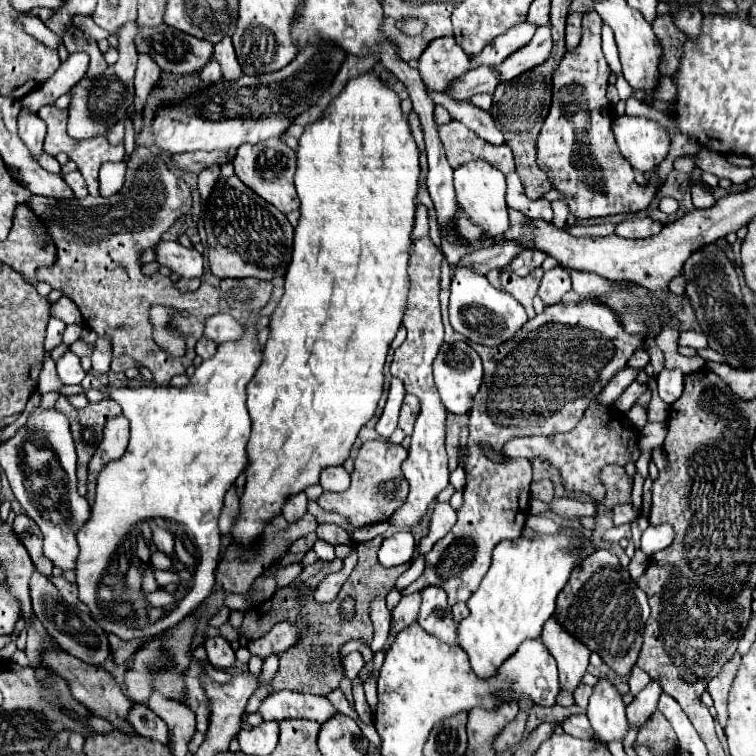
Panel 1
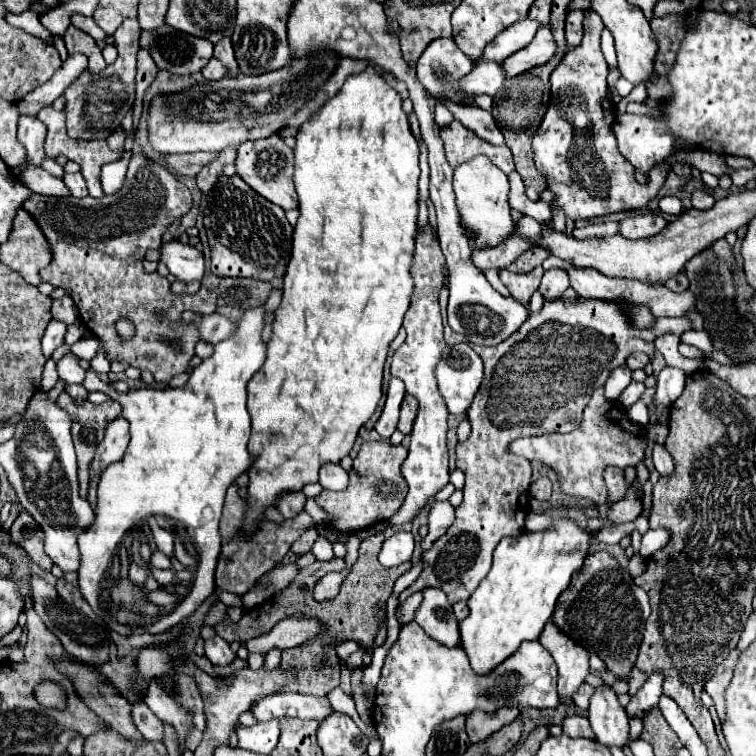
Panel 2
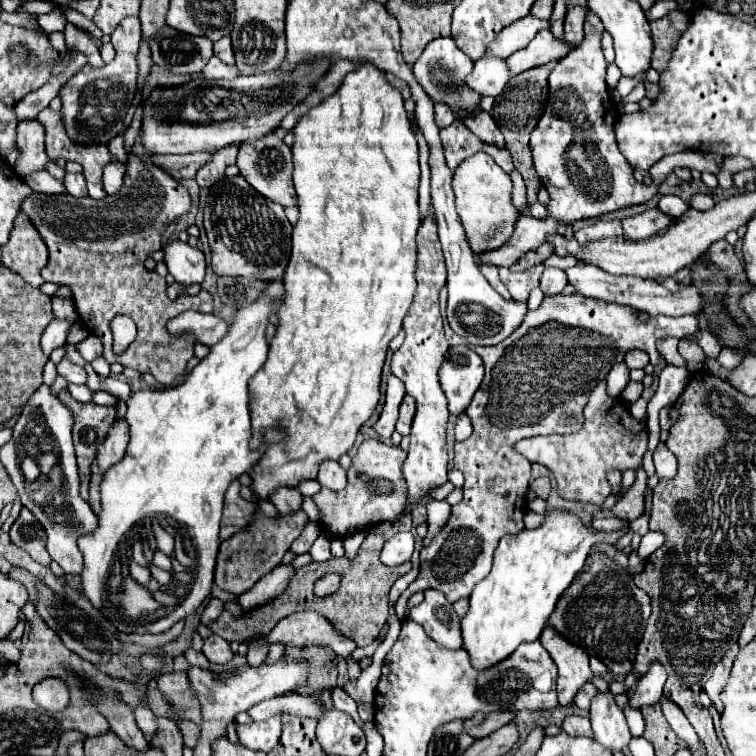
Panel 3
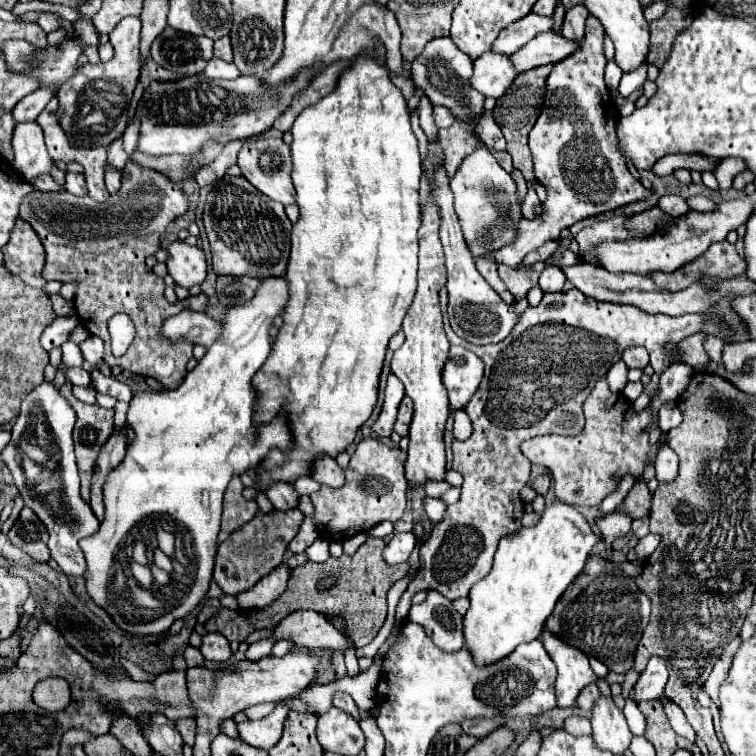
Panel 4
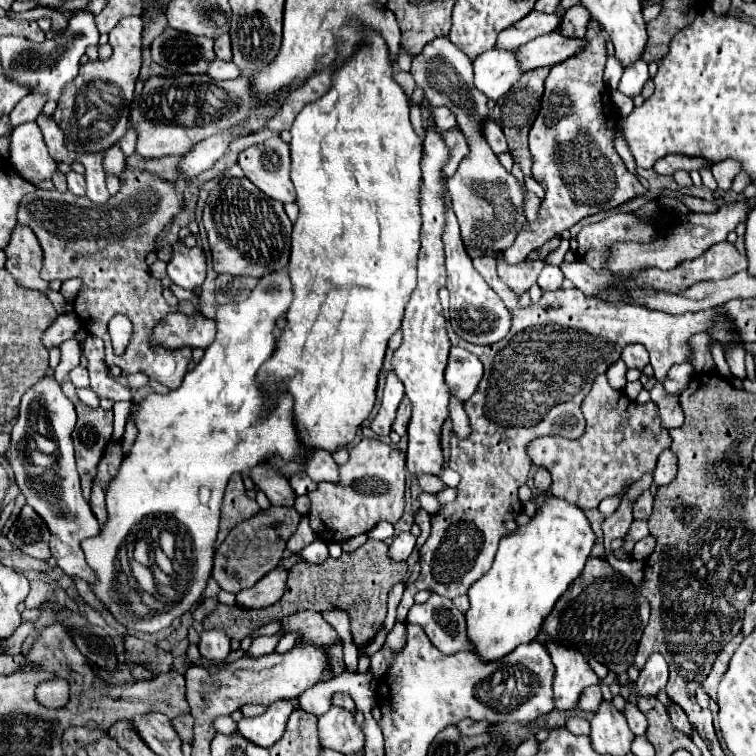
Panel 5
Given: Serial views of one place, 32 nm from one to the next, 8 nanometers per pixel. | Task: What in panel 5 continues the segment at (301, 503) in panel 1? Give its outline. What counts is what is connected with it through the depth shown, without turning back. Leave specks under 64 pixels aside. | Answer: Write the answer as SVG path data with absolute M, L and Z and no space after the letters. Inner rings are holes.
M260 464L252 468L252 480L270 498L272 506L286 506L286 508L294 506L296 494L292 492L288 480L278 476L270 466Z

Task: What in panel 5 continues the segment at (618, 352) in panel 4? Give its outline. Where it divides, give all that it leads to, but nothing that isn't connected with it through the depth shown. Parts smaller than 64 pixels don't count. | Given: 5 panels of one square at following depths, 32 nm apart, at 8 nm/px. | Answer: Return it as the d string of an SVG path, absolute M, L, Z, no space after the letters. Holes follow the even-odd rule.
M478 256L474 260L476 270L482 274L482 278L488 282L488 286L500 294L504 304L514 314L512 328L508 336L496 344L490 346L474 346L462 338L458 338L452 330L448 332L448 338L452 344L458 342L458 346L470 350L476 354L484 364L484 378L474 392L474 396L464 404L466 414L470 416L472 434L466 440L460 440L452 434L450 438L450 462L448 466L460 472L462 482L458 486L458 498L452 504L444 504L442 512L432 518L432 532L430 538L420 548L420 576L414 584L408 584L404 590L402 602L398 604L398 620L404 622L408 610L414 604L414 596L420 590L436 592L444 598L456 598L468 592L468 588L480 580L492 566L498 542L502 536L514 532L518 528L516 518L522 514L522 502L518 498L518 488L526 484L528 472L530 472L530 458L524 452L526 444L538 436L554 434L554 436L568 436L576 438L584 432L584 416L580 410L582 400L592 388L592 382L596 374L604 374L610 364L614 364L622 348L628 344L642 344L648 348L650 364L656 372L656 378L662 382L664 374L672 364L686 362L686 356L690 354L690 348L686 346L688 338L706 332L712 320L716 318L716 310L704 310L704 312L686 312L680 316L670 316L666 312L654 312L640 308L636 304L614 304L614 302L602 302L594 296L584 296L580 290L556 290L556 292L544 292L540 302L520 308L518 296L504 286L504 282L496 274L496 258L492 256Z

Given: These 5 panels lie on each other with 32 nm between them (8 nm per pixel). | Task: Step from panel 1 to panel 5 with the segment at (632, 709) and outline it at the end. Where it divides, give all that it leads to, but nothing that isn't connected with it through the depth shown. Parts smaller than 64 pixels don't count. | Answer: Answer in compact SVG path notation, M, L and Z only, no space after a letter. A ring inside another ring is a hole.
M652 654L636 682L638 696L656 696L668 682L668 664L660 654Z

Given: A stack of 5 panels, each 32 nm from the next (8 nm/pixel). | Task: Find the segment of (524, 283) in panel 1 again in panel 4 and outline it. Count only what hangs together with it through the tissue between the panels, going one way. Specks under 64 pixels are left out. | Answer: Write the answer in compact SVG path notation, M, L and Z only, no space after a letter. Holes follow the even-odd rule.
M544 262L528 266L528 268L508 268L504 264L498 266L502 282L506 284L506 288L512 292L512 296L516 300L526 298L528 290L538 284L538 278L540 278L542 270L544 270Z

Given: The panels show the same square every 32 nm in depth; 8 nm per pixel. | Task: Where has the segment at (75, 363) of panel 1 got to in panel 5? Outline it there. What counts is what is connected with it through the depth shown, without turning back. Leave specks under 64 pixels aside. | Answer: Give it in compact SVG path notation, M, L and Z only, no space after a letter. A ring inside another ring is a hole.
M78 366L78 368L72 368L70 370L70 380L72 380L72 384L76 386L76 388L88 388L88 370L86 368L82 368L82 366Z

